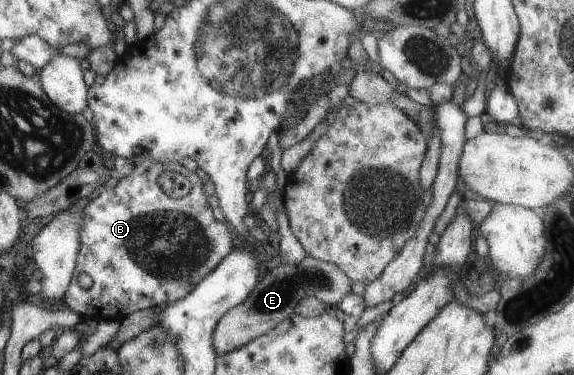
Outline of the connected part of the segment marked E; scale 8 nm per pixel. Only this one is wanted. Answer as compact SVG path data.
M305 255L299 262L281 261L263 278L259 279L245 300L227 310L217 321L212 332L212 347L217 355L237 349L256 336L271 330L284 321L297 306L300 299L311 296L331 309L350 293L352 280L333 263Z

